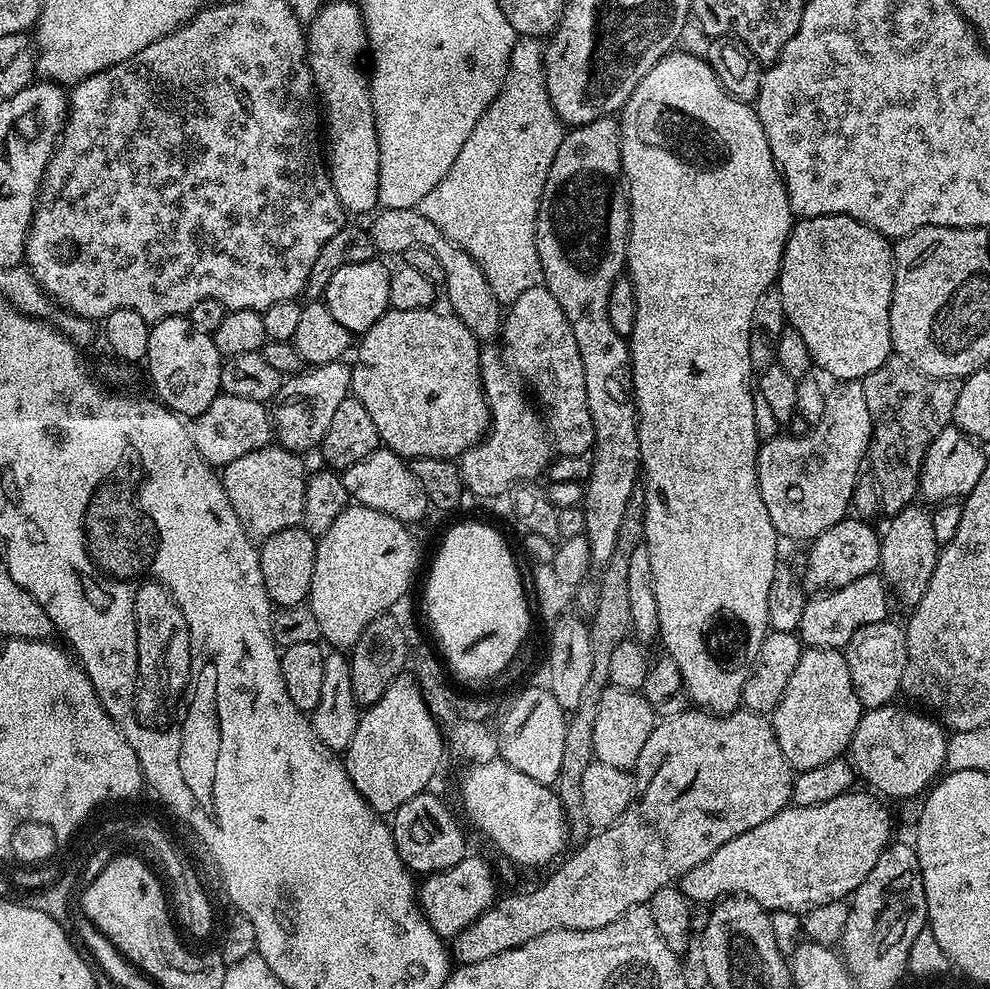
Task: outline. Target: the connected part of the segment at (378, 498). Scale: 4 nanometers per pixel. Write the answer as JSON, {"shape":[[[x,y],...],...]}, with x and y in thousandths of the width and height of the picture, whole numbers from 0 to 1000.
{"shape":[[[379,453],[366,467],[358,467],[358,471],[346,474],[347,490],[353,503],[366,512],[374,512],[374,516],[386,516],[406,529],[419,531],[419,526],[427,524],[434,518],[434,511],[422,483],[418,483],[416,470],[409,462],[393,453]]]}

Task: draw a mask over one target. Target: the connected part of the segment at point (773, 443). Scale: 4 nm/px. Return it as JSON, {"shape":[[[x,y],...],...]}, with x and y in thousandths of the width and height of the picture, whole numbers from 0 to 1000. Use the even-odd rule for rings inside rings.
{"shape":[[[851,384],[839,389],[834,396],[834,415],[829,425],[824,428],[820,437],[813,442],[802,442],[797,439],[784,441],[781,445],[773,444],[768,450],[768,456],[764,459],[764,474],[766,475],[766,491],[770,499],[770,508],[774,508],[774,517],[778,520],[778,528],[782,528],[785,543],[792,544],[797,542],[800,546],[813,546],[819,548],[824,543],[829,542],[834,536],[838,536],[847,526],[854,525],[858,521],[859,511],[861,509],[861,496],[865,490],[865,482],[870,480],[871,473],[869,468],[874,468],[881,452],[881,420],[879,411],[875,411],[875,394],[872,384]]]}

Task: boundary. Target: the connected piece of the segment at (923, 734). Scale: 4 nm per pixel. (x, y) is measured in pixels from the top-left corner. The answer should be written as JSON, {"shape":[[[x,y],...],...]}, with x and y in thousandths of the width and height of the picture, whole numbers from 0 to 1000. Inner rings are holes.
{"shape":[[[904,711],[893,712],[889,716],[878,716],[870,723],[867,738],[861,747],[859,771],[864,784],[868,788],[870,785],[878,793],[874,793],[878,798],[884,799],[890,806],[902,805],[903,808],[909,809],[908,811],[913,811],[918,807],[928,806],[955,780],[960,744],[954,733],[940,723],[932,719],[920,720],[917,716],[905,715]]]}

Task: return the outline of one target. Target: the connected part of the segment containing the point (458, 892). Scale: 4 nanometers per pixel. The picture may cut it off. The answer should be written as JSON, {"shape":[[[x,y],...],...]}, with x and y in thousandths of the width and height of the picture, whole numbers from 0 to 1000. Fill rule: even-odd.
{"shape":[[[470,865],[463,876],[455,880],[437,882],[427,887],[422,898],[424,921],[443,946],[456,948],[471,936],[475,936],[502,909],[501,894],[497,891],[497,878],[485,866]],[[428,890],[428,894],[427,894]]]}

